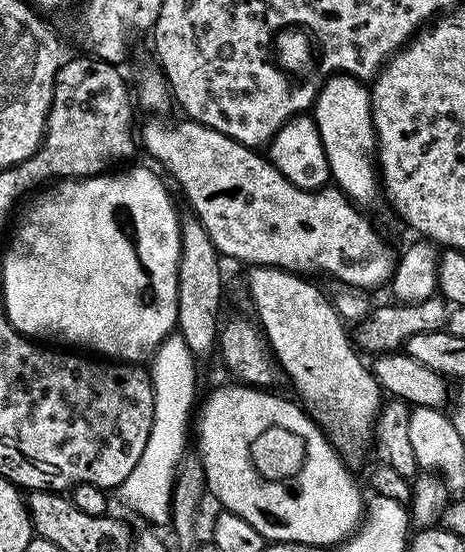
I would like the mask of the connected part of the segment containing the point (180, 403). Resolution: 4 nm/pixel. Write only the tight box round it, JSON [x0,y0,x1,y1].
[119,335,198,527]

